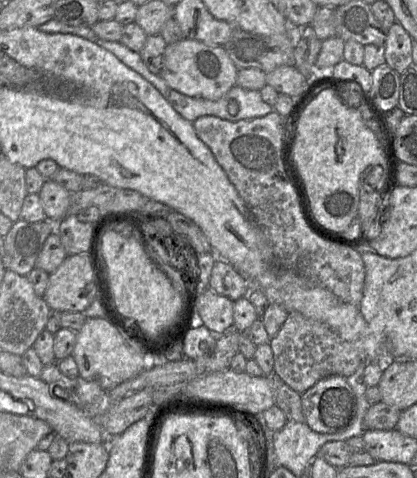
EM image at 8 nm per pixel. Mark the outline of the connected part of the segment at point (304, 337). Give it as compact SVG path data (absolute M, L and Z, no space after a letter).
M289 312L282 327L268 344L274 358L273 372L300 394L326 376L351 376L366 361L363 339L343 339L329 325L307 318L300 312Z

